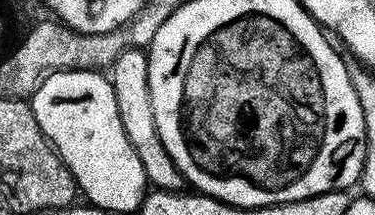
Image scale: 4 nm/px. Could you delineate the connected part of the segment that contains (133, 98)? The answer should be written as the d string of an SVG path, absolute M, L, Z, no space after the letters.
M132 47L125 49L113 61L107 76L115 91L115 103L119 107L119 123L123 123L123 131L127 131L127 139L131 147L135 147L135 155L139 155L139 163L143 163L146 182L154 190L166 193L184 190L187 185L185 177L175 167L155 127L155 110L151 107L151 87L149 86L148 52L145 49Z

